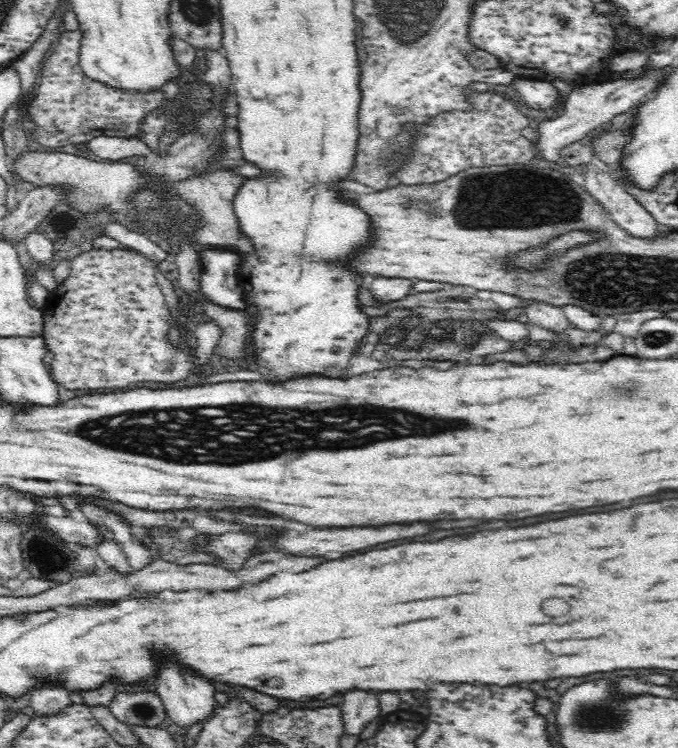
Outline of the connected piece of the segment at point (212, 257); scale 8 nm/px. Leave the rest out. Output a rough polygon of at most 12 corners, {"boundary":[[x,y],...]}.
{"boundary":[[228,249],[198,255],[201,293],[244,309],[242,256]]}

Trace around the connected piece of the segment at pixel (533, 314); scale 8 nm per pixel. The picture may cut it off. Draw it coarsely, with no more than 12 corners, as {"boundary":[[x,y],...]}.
{"boundary":[[557,305],[524,308],[528,323],[563,334],[572,327]]}

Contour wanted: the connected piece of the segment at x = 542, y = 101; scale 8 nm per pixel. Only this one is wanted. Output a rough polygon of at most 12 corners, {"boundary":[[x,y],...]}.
{"boundary":[[515,75],[510,87],[532,109],[557,102],[550,82]]}

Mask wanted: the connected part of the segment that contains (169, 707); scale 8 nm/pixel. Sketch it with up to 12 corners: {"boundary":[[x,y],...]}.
{"boundary":[[164,668],[156,692],[176,726],[208,720],[218,708],[214,686]]}

